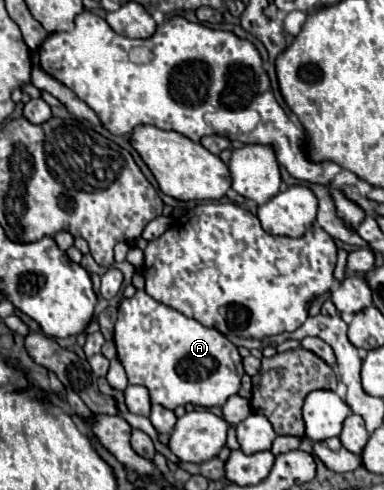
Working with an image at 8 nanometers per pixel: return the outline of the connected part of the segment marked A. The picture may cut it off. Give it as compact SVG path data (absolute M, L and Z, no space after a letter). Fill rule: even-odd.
M136 291L132 299L124 299L118 307L118 319L114 327L114 343L118 359L126 369L130 385L144 385L150 393L150 401L166 409L176 409L178 405L198 405L198 407L220 407L230 395L240 389L240 379L244 375L242 357L234 343L230 343L216 329L204 327L202 323L154 301L144 291Z

